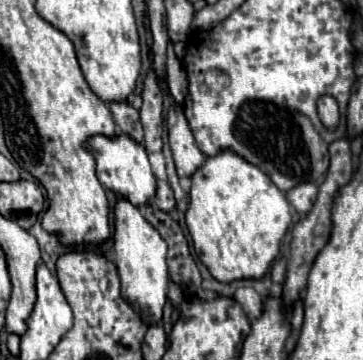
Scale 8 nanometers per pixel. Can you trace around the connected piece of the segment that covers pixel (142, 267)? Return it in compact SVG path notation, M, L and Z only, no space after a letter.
M119 198L115 204L115 234L113 234L113 250L115 264L121 276L121 294L127 298L145 318L157 322L161 320L165 298L167 298L167 244L161 234L143 218L137 206L129 200Z

